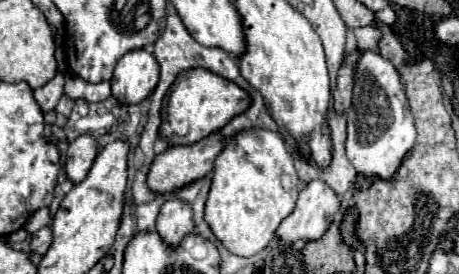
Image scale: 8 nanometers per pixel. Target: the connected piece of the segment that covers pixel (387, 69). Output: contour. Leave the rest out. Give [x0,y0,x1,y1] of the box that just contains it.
[348,49,416,179]

